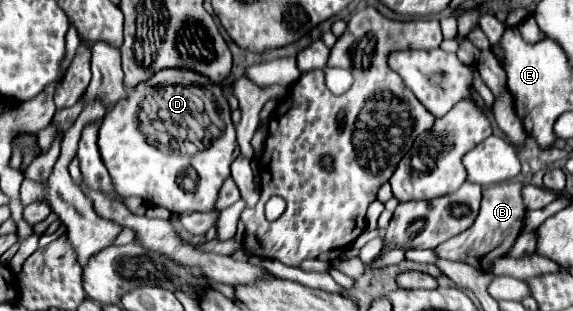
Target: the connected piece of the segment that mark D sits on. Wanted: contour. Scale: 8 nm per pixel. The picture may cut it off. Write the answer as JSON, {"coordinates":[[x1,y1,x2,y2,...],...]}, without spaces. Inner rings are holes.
{"coordinates":[[163,68,151,76,151,80,137,84,133,92,119,100,101,120,97,146,113,188,121,198,137,196,173,214,189,210,211,212,221,184,231,176,229,166,239,156,235,124,231,122,223,84,215,84,207,76,185,68]]}

